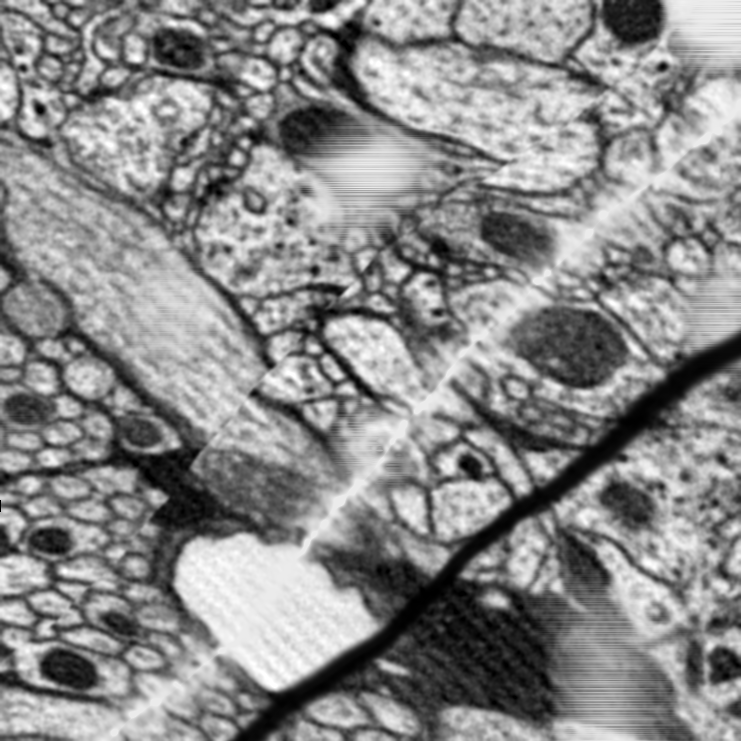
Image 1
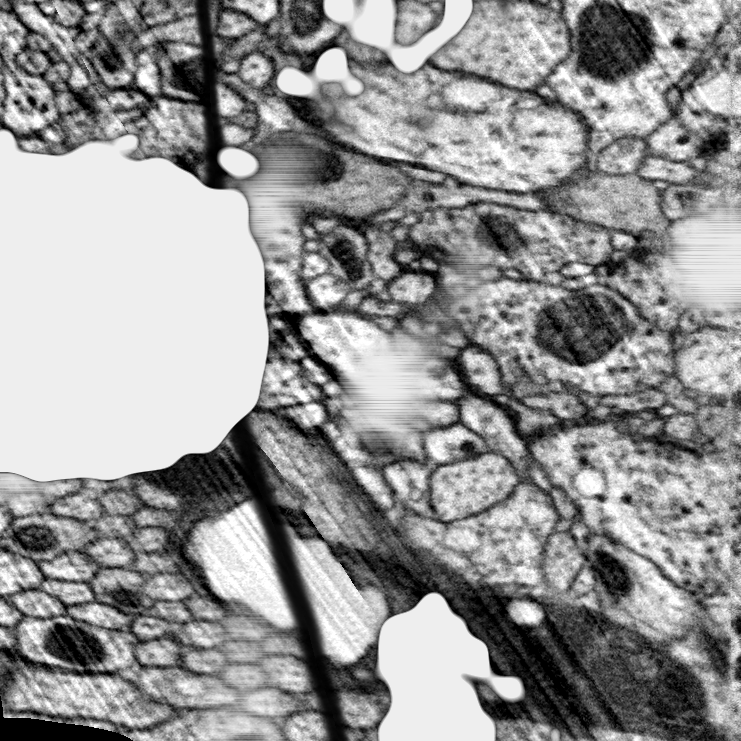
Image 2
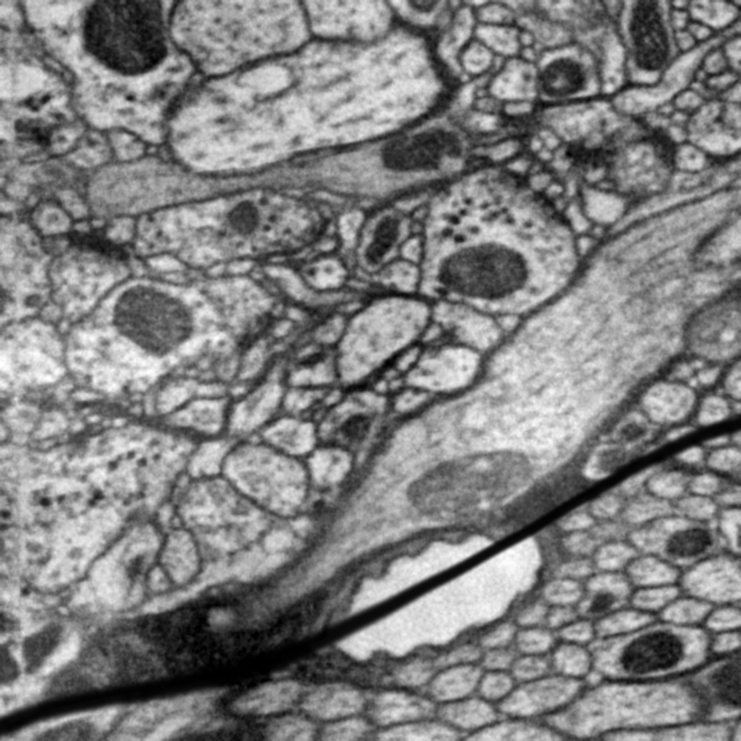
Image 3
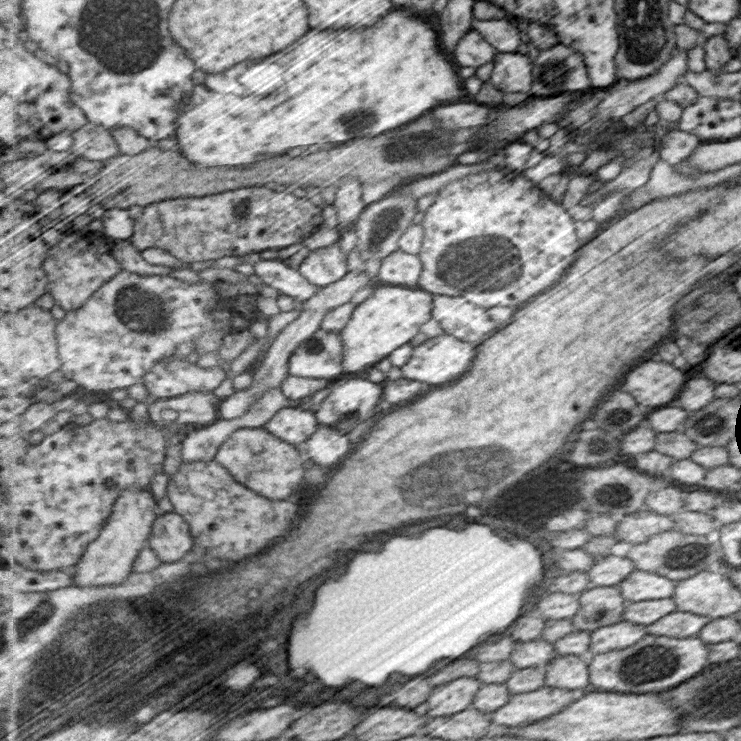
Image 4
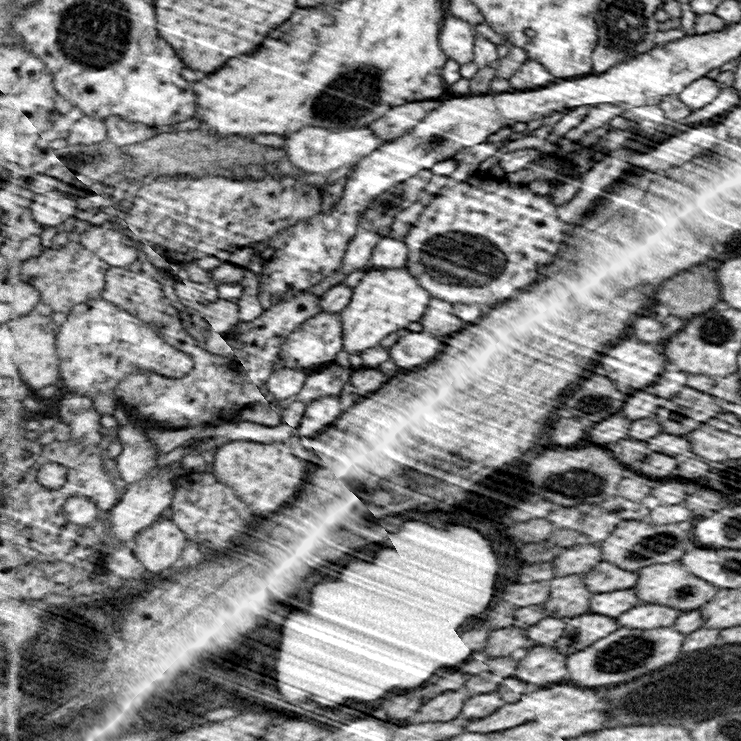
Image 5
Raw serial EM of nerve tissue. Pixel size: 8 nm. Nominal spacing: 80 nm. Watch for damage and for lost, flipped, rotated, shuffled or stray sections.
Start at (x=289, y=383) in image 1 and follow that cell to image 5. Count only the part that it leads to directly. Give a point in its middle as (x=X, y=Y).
(x=413, y=351)

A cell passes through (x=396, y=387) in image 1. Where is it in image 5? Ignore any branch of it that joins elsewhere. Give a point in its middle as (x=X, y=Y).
(x=386, y=301)

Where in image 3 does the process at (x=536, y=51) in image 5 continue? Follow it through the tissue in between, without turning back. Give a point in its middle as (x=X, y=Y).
(x=594, y=26)

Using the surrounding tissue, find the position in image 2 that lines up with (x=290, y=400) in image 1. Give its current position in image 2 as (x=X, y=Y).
(x=267, y=406)

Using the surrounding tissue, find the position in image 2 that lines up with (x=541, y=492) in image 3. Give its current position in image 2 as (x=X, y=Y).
(x=223, y=460)

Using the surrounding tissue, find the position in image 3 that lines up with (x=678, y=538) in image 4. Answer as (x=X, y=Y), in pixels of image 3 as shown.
(x=672, y=525)

